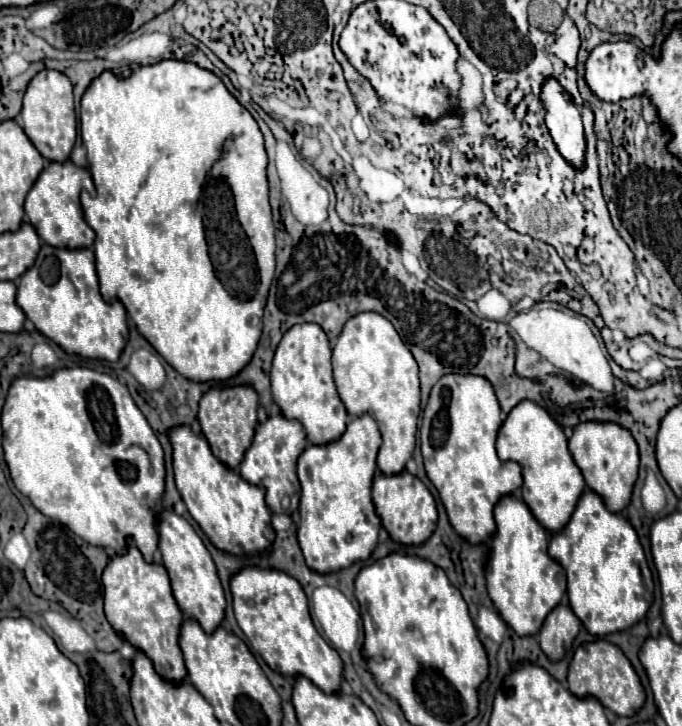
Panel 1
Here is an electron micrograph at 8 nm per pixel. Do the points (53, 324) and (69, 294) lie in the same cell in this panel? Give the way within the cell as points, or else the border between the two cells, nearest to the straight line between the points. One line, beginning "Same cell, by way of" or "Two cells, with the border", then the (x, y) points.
Same cell, by way of (56, 308)

